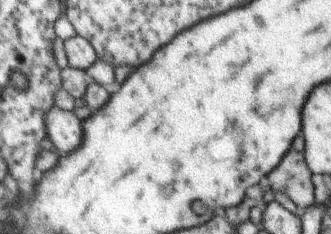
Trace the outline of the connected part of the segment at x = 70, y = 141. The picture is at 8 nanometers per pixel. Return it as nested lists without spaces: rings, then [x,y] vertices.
[[[56,106],[46,114],[48,140],[60,155],[68,154],[79,147],[83,139],[81,120],[72,111],[65,111]]]

